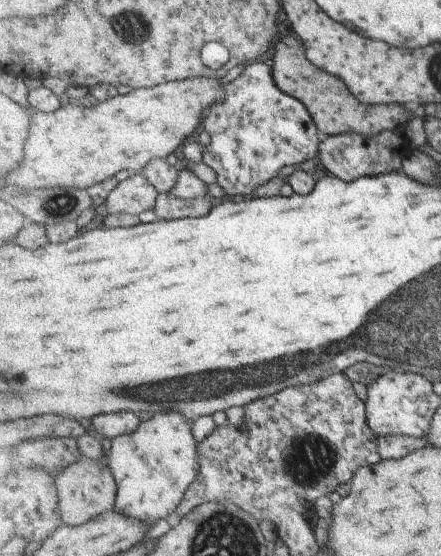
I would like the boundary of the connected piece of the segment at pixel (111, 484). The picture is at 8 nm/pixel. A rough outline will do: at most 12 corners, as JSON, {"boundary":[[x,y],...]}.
{"boundary":[[105,458],[56,476],[63,522],[113,511],[118,482]]}

